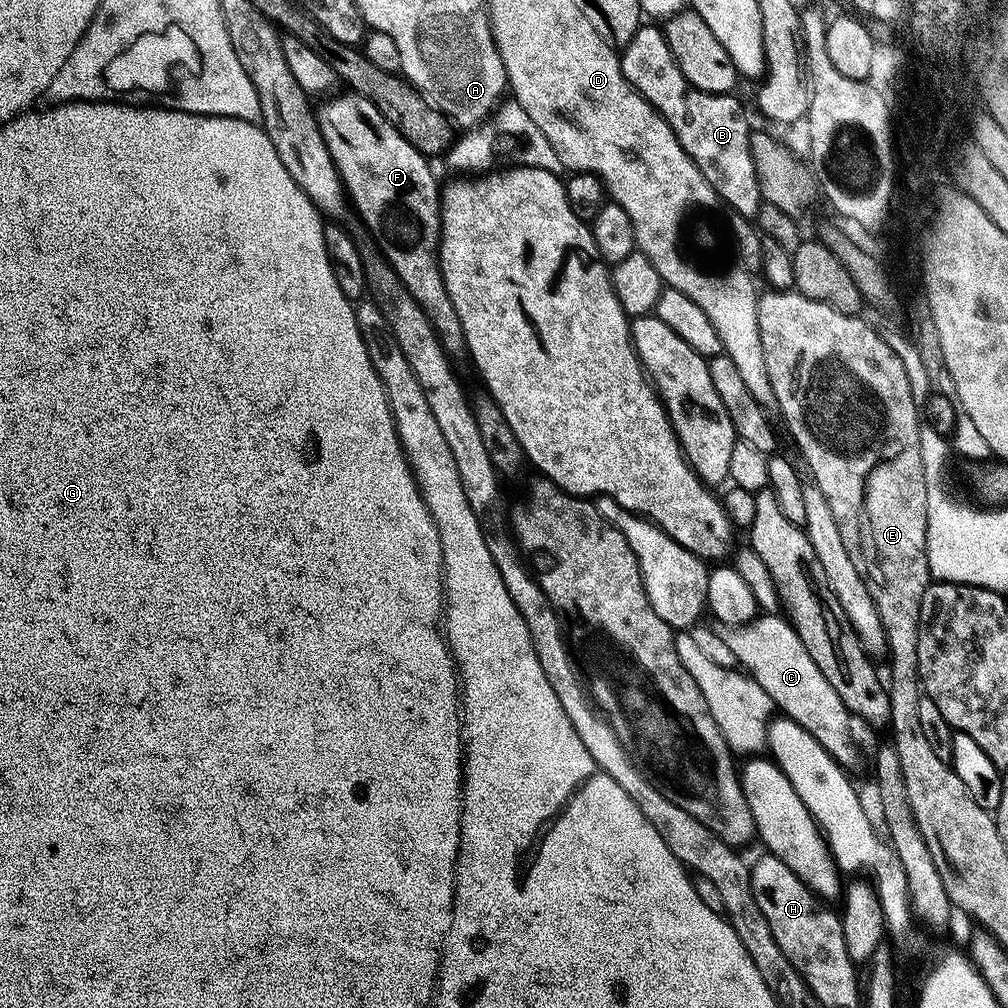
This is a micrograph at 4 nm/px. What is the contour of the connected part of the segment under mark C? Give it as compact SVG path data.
M766 614L748 625L735 625L732 632L738 635L734 647L737 663L770 694L773 705L781 707L787 719L806 729L841 768L854 771L860 762L860 752L852 744L854 718L842 698L838 697L834 686L830 685L818 664L810 657L791 621L778 614Z

